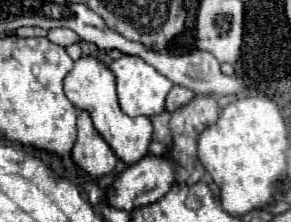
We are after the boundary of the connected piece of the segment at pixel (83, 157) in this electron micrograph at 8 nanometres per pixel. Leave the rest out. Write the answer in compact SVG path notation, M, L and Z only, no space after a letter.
M86 110L78 114L78 136L70 154L76 166L82 168L92 178L110 174L118 164L116 154L106 144L106 140L96 132L92 118Z

